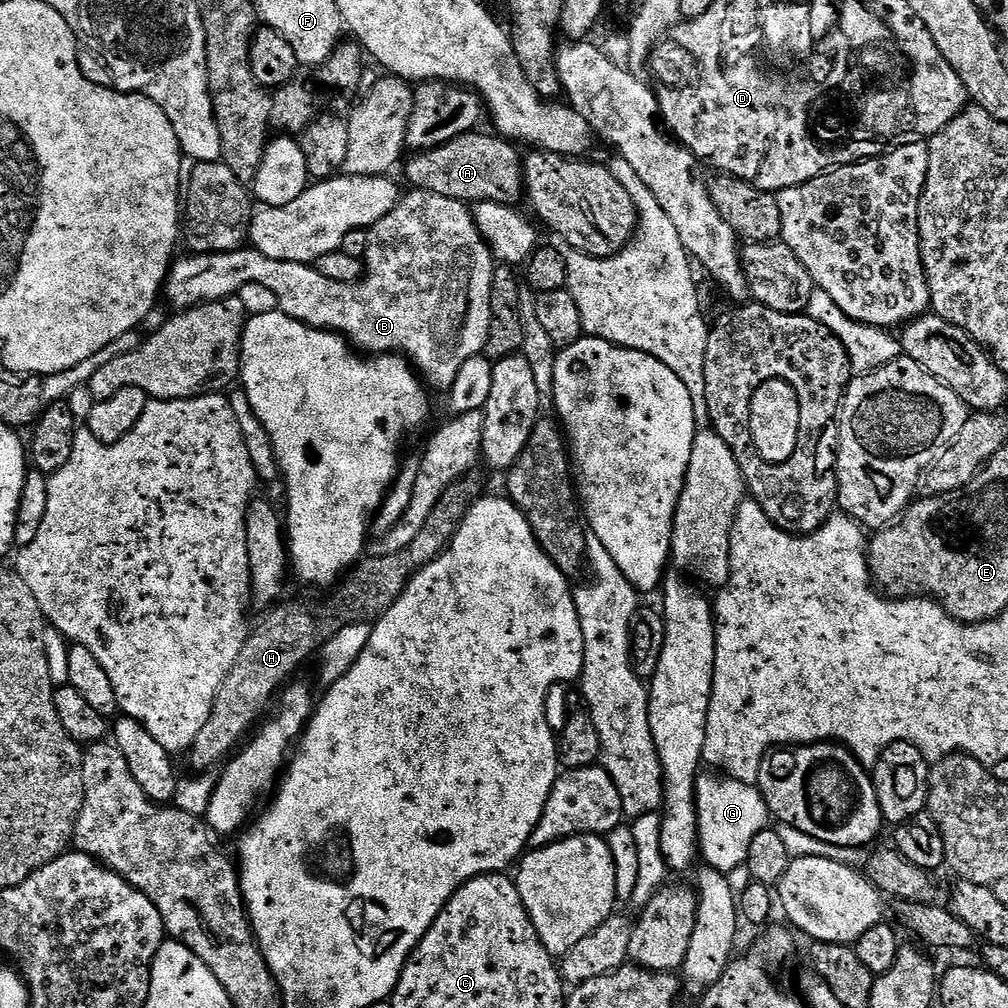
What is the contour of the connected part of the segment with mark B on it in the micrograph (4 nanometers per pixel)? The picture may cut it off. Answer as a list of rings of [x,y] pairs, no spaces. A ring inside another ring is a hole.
[[[419,190],[409,193],[409,196],[408,193],[401,195],[386,218],[367,229],[368,245],[362,257],[363,275],[353,284],[339,284],[320,276],[307,264],[266,258],[250,246],[241,246],[234,252],[202,252],[185,255],[185,260],[177,259],[169,267],[162,284],[163,299],[165,296],[176,310],[197,308],[199,304],[235,297],[242,284],[257,284],[270,290],[279,311],[299,324],[335,332],[343,336],[353,349],[364,354],[399,354],[411,361],[415,371],[433,389],[451,389],[464,363],[484,351],[492,317],[490,286],[494,261],[492,252],[480,239],[465,201]]]

